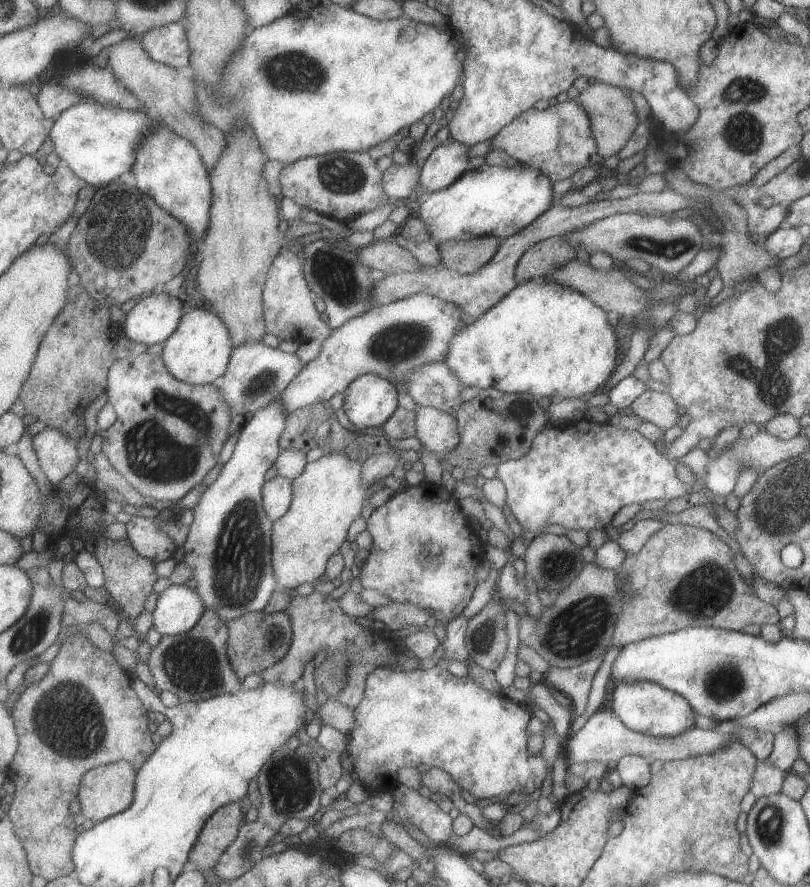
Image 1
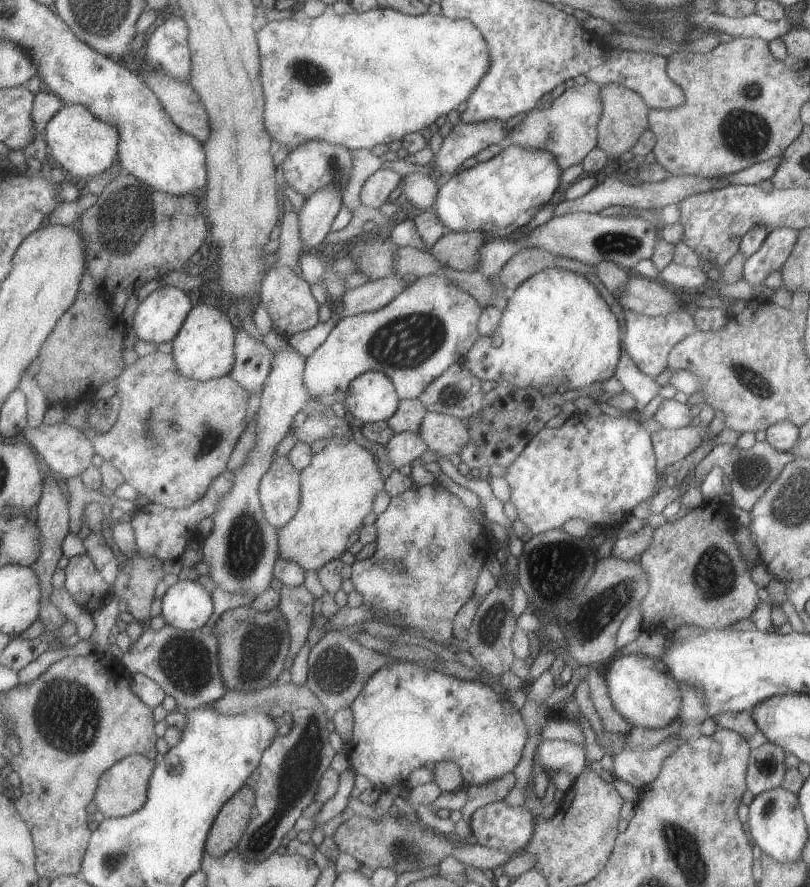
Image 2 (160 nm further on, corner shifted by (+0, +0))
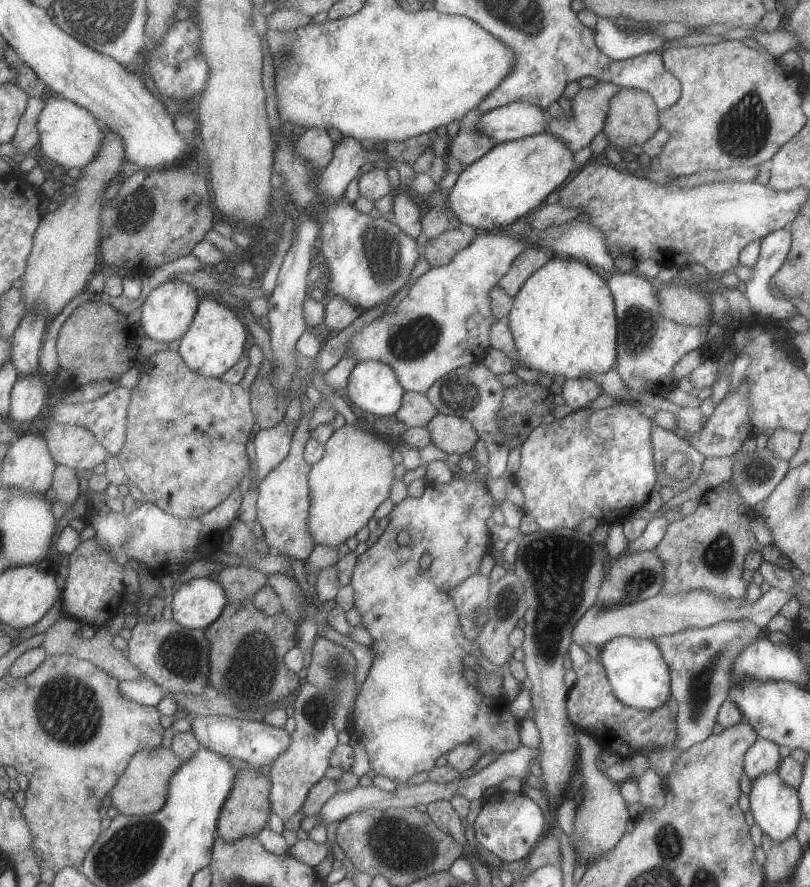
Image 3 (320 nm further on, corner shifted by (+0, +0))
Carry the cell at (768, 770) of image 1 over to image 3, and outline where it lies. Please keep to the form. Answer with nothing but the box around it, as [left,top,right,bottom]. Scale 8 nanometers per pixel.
[743,737,781,782]

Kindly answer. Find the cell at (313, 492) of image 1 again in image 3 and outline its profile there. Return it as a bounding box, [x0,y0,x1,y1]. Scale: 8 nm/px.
[306,423,394,548]

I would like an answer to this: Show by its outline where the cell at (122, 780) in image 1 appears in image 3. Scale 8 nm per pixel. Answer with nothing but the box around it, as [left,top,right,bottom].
[112,747,184,815]

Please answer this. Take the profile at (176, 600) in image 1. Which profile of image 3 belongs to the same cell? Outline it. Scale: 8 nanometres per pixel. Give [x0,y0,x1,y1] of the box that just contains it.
[173,577,227,629]

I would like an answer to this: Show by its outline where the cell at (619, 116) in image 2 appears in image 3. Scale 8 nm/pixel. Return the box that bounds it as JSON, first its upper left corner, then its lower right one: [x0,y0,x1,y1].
[602,87,659,150]

